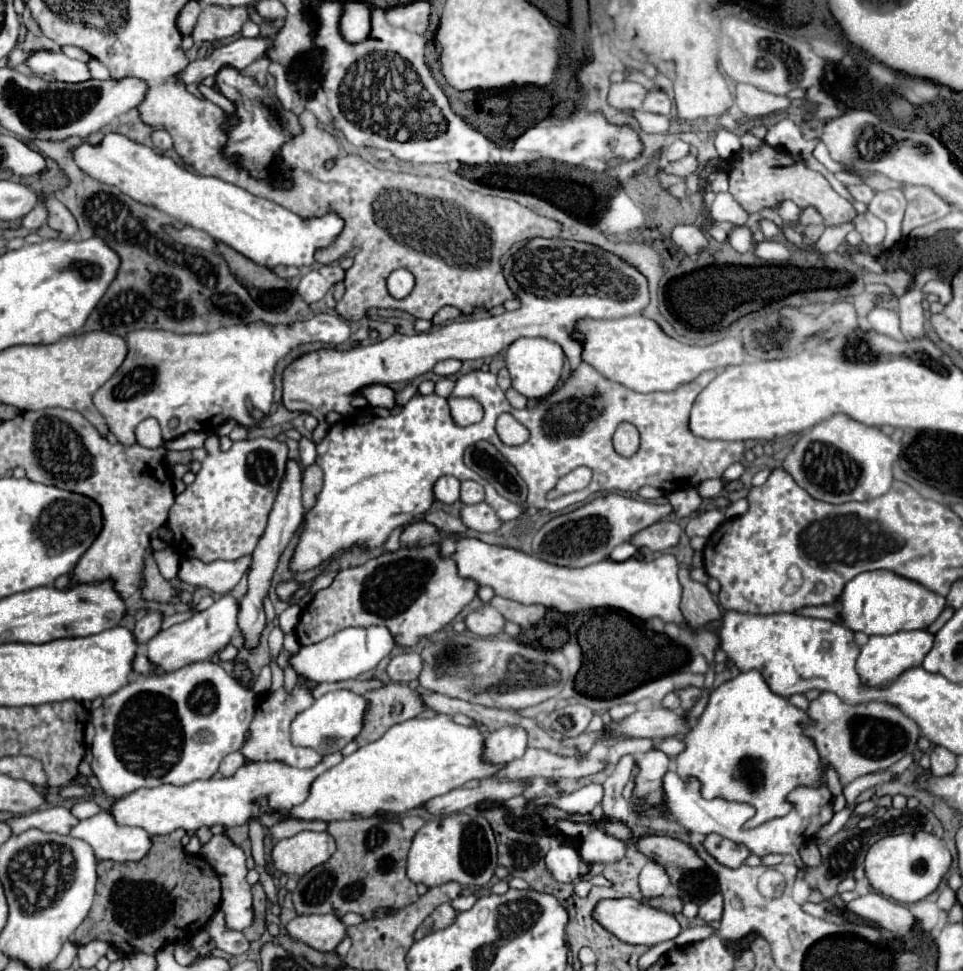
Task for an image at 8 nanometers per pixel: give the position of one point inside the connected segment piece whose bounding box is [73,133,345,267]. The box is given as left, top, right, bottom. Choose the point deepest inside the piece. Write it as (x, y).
(269, 234)

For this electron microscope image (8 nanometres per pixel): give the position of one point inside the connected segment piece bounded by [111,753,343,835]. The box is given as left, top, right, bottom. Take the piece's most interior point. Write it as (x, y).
(231, 801)

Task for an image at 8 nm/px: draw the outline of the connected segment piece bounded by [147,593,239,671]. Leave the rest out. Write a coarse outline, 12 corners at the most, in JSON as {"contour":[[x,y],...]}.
{"contour":[[239,601],[159,631],[147,657],[159,671],[205,661],[239,633]]}

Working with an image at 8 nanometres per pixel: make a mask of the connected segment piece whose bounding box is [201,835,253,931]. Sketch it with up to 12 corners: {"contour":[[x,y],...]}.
{"contour":[[213,835],[201,855],[219,873],[225,927],[253,923],[245,853],[227,837]]}

